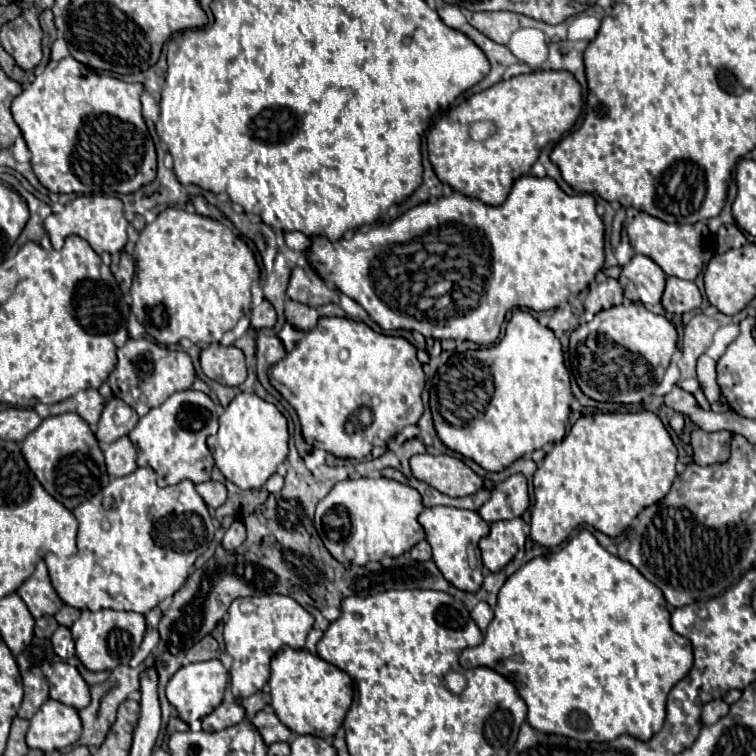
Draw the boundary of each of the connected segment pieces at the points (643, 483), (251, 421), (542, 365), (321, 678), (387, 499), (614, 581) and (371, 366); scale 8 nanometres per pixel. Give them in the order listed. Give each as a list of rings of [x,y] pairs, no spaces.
[[[650,411],[614,413],[602,415],[600,419],[580,417],[562,443],[546,455],[542,467],[534,473],[536,503],[532,507],[530,539],[542,547],[556,547],[572,533],[572,529],[584,525],[594,527],[608,537],[622,535],[644,507],[650,507],[668,495],[676,479],[676,457],[670,433]]]
[[[242,391],[230,401],[218,421],[218,432],[207,439],[215,466],[228,481],[238,485],[240,489],[262,487],[288,455],[290,435],[286,417],[272,403],[260,399],[256,393]]]
[[[518,309],[512,313],[506,333],[496,345],[454,353],[448,357],[448,361],[436,373],[430,409],[434,417],[434,429],[448,449],[476,461],[486,471],[504,471],[516,459],[526,457],[532,451],[542,449],[546,443],[556,443],[564,437],[572,399],[574,395],[570,389],[570,375],[564,365],[560,341],[530,313]]]
[[[282,647],[272,657],[268,685],[272,689],[270,705],[290,731],[298,735],[318,735],[324,739],[334,737],[342,727],[354,697],[354,683],[344,671],[322,661],[318,655],[304,649],[294,651],[290,647]]]
[[[346,479],[336,483],[318,503],[314,525],[334,559],[340,563],[366,565],[368,561],[380,561],[384,557],[398,557],[420,543],[424,539],[424,529],[418,523],[422,509],[420,493],[394,479]]]
[[[588,529],[578,531],[560,551],[546,555],[546,557],[536,557],[536,559],[528,561],[524,567],[520,567],[512,577],[508,577],[498,593],[498,605],[494,609],[494,619],[486,629],[482,645],[464,649],[460,653],[460,665],[464,669],[490,667],[496,673],[504,675],[518,689],[518,695],[528,705],[528,723],[536,731],[564,735],[564,737],[584,741],[584,743],[614,741],[624,733],[632,735],[634,739],[648,741],[654,733],[658,733],[662,729],[664,719],[666,719],[666,697],[668,697],[670,689],[688,675],[688,671],[692,669],[692,661],[694,661],[692,647],[688,647],[688,639],[678,635],[670,627],[670,613],[666,609],[666,599],[664,599],[662,591],[656,585],[652,585],[648,579],[644,579],[644,575],[636,567],[618,559],[616,555],[610,555],[602,545],[598,545],[598,541],[594,539],[594,535]]]
[[[324,317],[320,319],[320,323],[308,331],[304,335],[302,341],[296,343],[294,351],[290,351],[280,363],[276,363],[276,367],[272,367],[270,371],[270,383],[274,389],[278,389],[278,393],[296,409],[298,413],[298,419],[300,419],[300,425],[302,425],[302,435],[304,435],[304,441],[318,447],[318,449],[324,449],[328,453],[332,453],[334,457],[340,457],[340,459],[348,459],[348,457],[354,457],[354,459],[362,459],[366,455],[370,455],[372,447],[374,445],[386,445],[402,427],[404,427],[404,421],[402,417],[408,413],[410,409],[410,403],[412,403],[412,391],[410,391],[410,383],[412,379],[416,377],[416,369],[418,373],[422,371],[420,363],[418,363],[418,357],[416,357],[416,349],[402,337],[390,337],[390,335],[382,335],[382,333],[376,333],[372,331],[368,325],[360,323],[360,321],[352,321],[352,319],[346,319],[346,317]]]

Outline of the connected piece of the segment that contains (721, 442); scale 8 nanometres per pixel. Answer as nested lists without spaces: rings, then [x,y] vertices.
[[[696,429],[692,433],[692,449],[694,463],[698,465],[726,463],[730,459],[730,433],[728,431],[706,433]]]

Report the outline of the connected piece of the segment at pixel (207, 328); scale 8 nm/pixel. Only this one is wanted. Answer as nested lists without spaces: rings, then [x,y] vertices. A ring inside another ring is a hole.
[[[176,207],[164,209],[154,223],[140,231],[140,239],[134,247],[134,263],[136,277],[130,289],[132,313],[146,327],[148,335],[162,345],[174,345],[180,339],[190,339],[192,343],[218,343],[222,335],[238,323],[238,319],[250,315],[250,287],[252,281],[258,279],[260,269],[248,245],[216,219]]]

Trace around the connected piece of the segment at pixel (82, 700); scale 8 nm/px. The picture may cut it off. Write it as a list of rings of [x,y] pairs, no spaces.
[[[60,661],[54,665],[54,675],[48,679],[50,699],[56,699],[68,707],[84,709],[90,703],[90,687],[76,671],[76,667]]]

